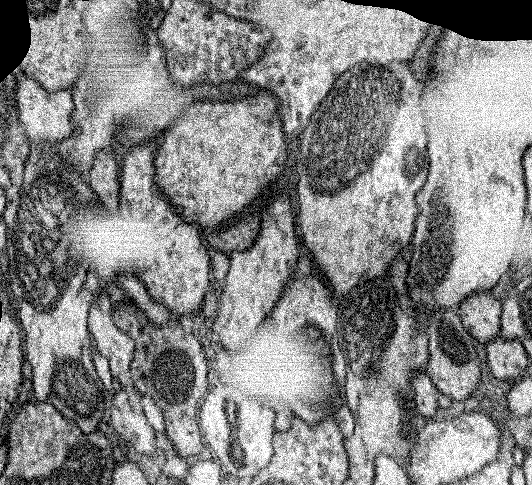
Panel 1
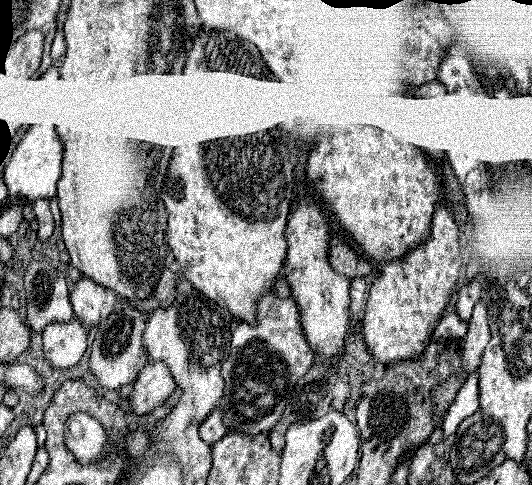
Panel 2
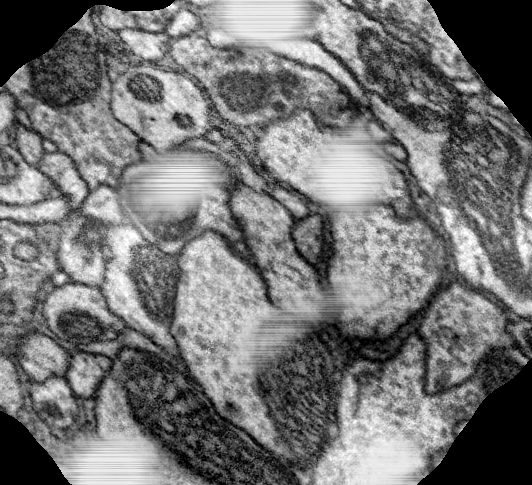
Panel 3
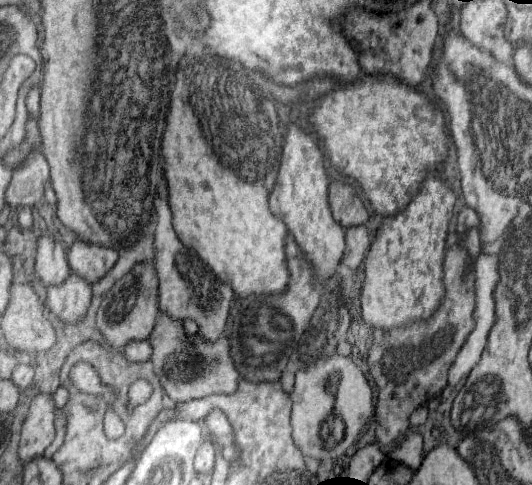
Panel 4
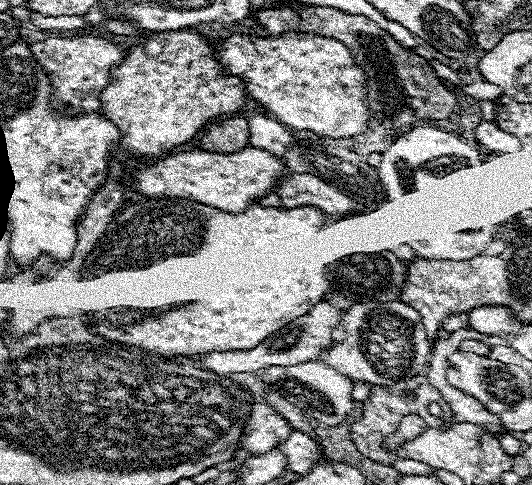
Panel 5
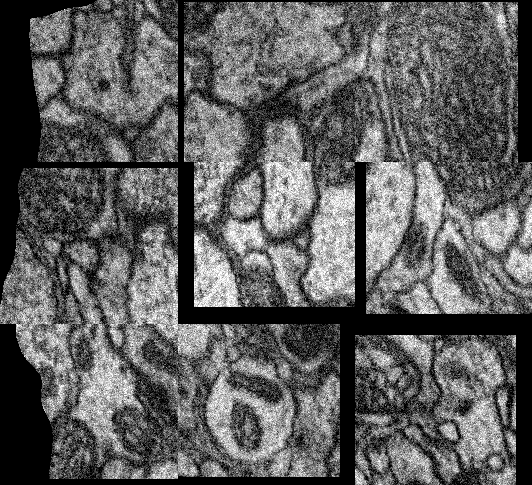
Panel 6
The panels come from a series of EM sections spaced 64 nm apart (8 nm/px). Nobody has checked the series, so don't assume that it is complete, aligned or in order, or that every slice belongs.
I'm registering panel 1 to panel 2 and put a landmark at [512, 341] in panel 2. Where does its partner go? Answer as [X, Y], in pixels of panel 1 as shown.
[59, 284]

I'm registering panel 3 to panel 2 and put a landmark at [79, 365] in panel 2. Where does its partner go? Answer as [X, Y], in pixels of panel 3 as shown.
[31, 325]

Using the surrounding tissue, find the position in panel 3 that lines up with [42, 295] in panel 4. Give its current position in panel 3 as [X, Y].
[32, 387]

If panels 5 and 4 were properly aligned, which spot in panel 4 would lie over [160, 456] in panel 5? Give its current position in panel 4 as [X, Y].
[72, 144]

